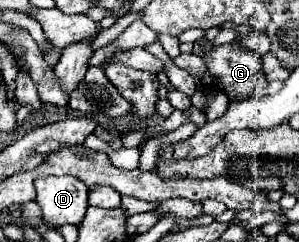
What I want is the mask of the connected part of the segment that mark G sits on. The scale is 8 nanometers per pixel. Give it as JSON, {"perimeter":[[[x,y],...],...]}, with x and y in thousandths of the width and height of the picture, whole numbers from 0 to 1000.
{"perimeter":[[[793,178],[712,194],[679,244],[706,310],[719,310],[726,351],[759,393],[819,409],[839,401],[860,360],[886,360],[893,343],[873,285],[873,236],[813,211]]]}

